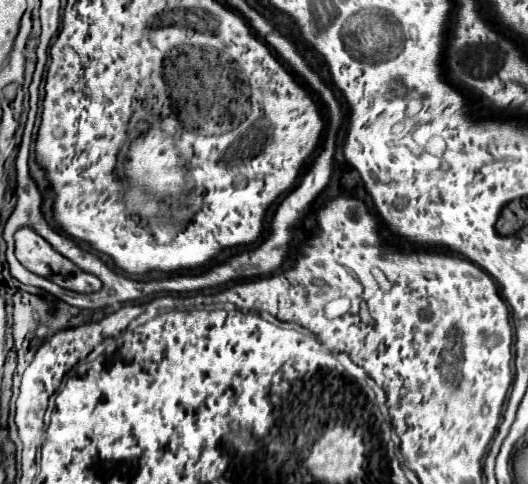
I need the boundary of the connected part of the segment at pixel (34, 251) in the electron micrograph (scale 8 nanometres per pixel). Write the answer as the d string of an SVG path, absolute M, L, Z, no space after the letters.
M34 228L16 232L16 258L34 274L76 292L96 292L102 288L98 276L76 268L68 258L60 256Z

